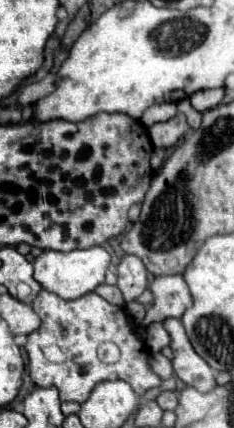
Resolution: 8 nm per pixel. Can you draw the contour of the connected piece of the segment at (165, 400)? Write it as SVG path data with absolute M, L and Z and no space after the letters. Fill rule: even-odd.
M161 392L157 396L157 404L163 410L175 410L175 406L177 406L177 392Z

